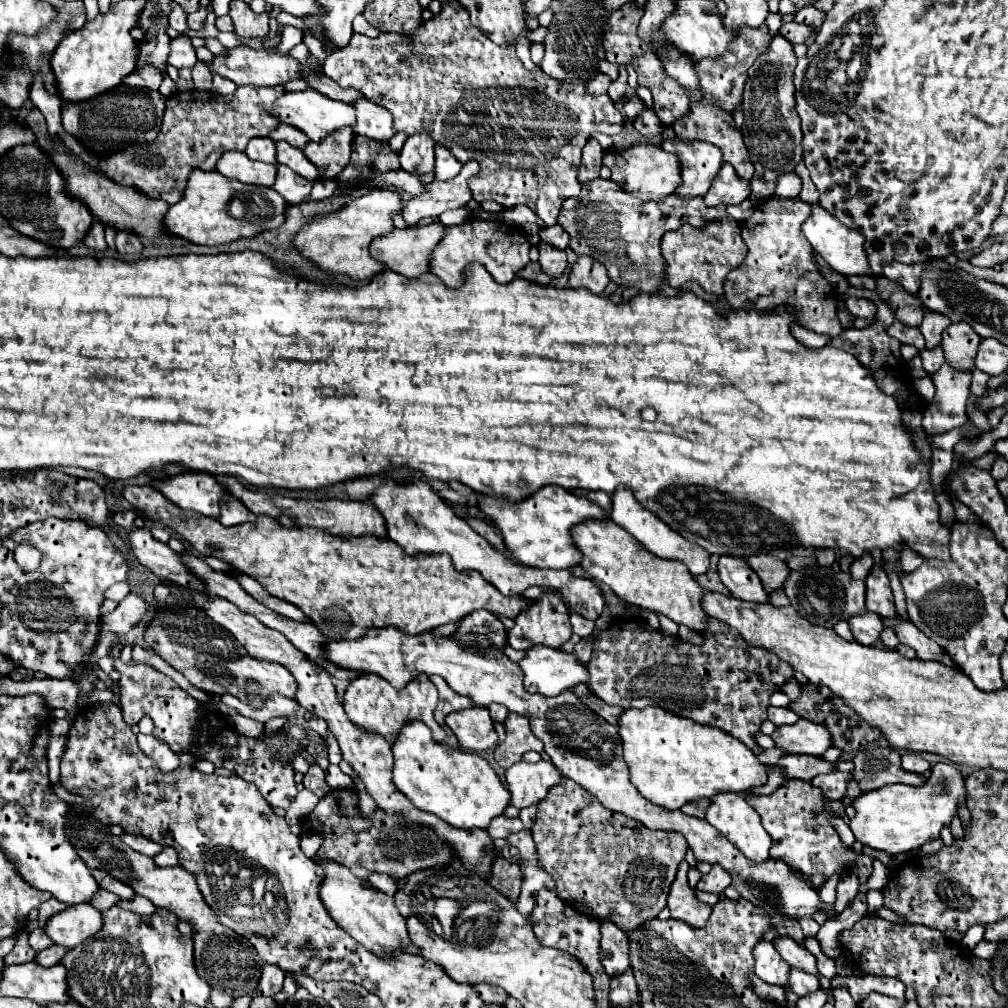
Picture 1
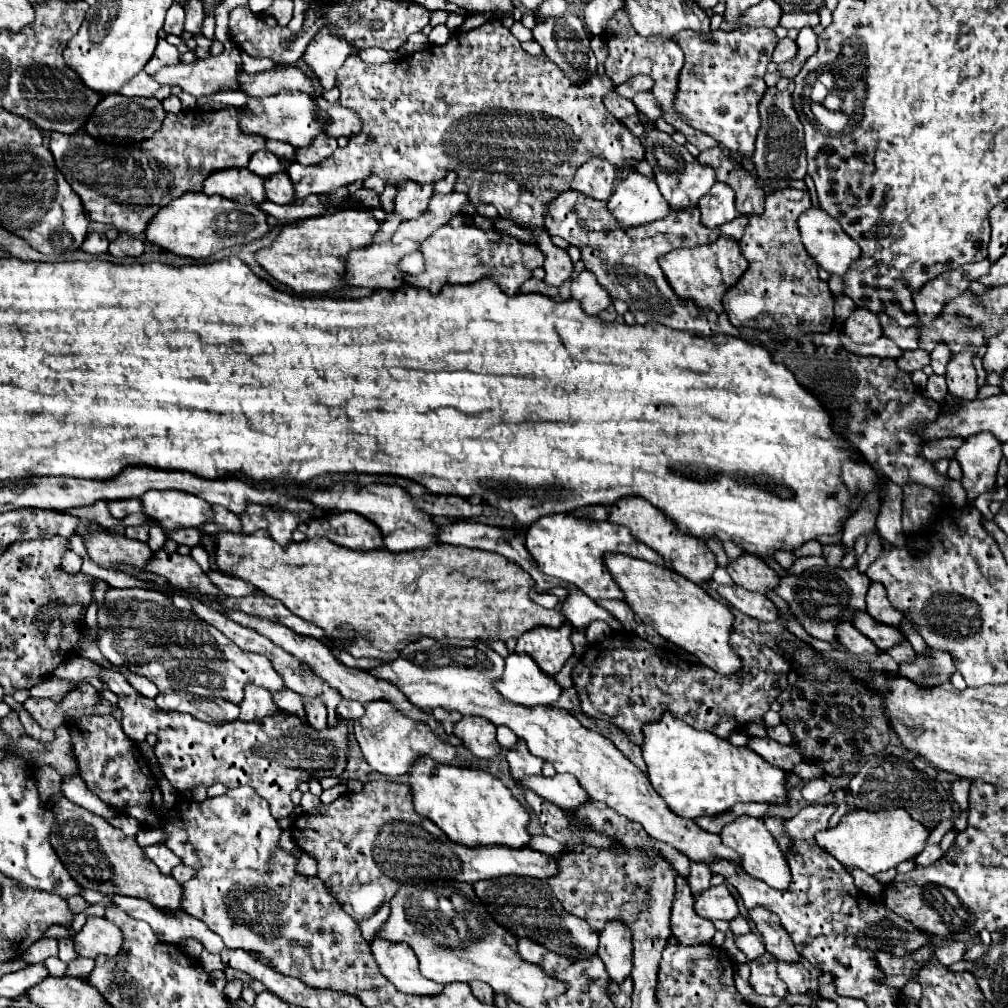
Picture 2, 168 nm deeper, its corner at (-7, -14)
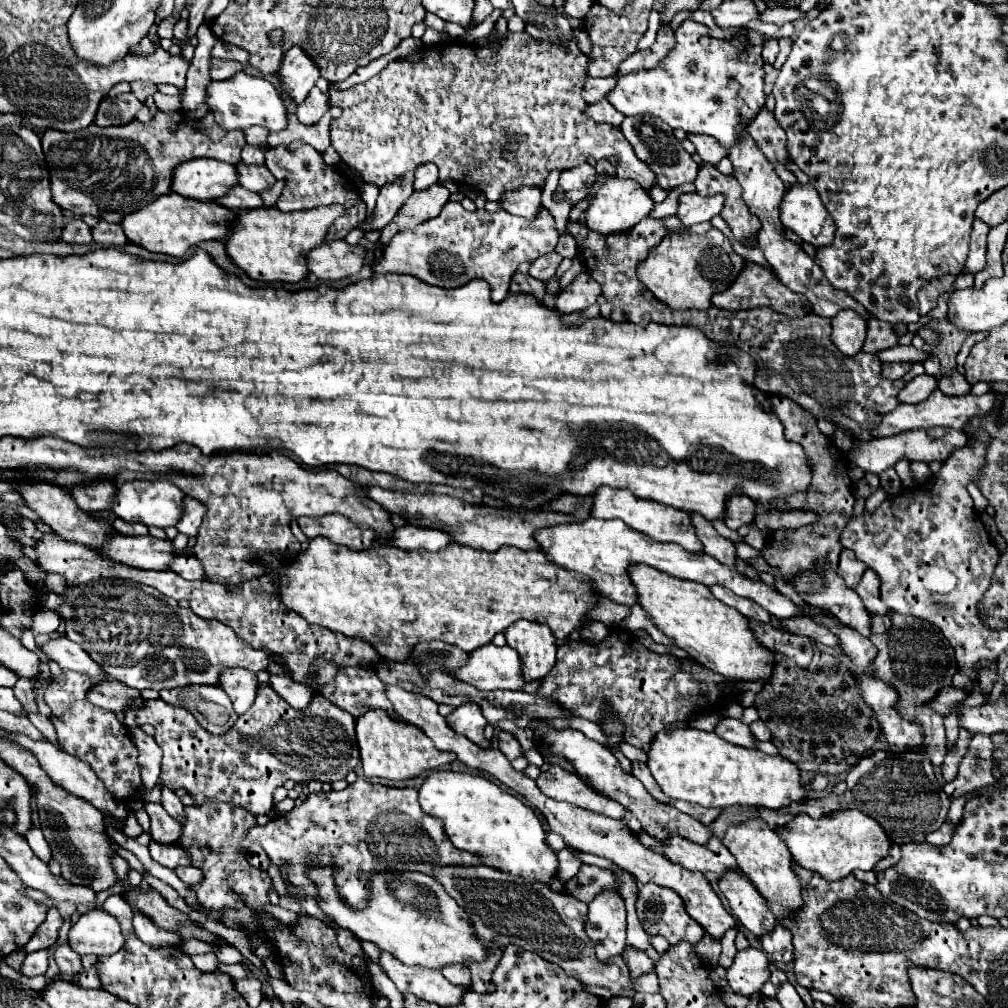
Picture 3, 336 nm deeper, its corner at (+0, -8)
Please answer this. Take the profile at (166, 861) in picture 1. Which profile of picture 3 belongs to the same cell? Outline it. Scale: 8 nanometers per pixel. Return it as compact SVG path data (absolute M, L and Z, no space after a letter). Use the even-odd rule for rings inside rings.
M178 866L176 870L176 876L182 880L182 882L186 882L186 884L200 884L200 880L204 878L202 876L202 872L198 870L198 868L194 868L194 866Z

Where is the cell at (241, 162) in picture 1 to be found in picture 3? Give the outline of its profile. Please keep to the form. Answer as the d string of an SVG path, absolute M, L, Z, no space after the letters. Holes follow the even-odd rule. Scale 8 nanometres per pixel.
M196 158L178 164L172 174L172 192L200 202L224 196L234 184L238 184L236 168L210 158Z

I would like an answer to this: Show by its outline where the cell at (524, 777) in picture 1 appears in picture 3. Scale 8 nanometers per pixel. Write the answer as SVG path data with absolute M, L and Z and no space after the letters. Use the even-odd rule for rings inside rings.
M550 766L548 772L542 772L538 776L536 784L542 790L542 794L554 800L570 802L578 808L604 814L614 820L624 820L626 816L626 808L622 808L622 804L598 794L588 784L584 784L584 780L578 774L566 772L560 766Z

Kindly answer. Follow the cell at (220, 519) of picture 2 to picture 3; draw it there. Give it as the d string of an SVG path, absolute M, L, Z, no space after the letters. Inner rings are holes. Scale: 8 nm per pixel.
M188 496L182 498L182 504L184 504L184 514L182 514L180 522L176 524L176 528L178 528L178 532L194 538L194 532L200 528L200 522L204 516L204 506L196 504L196 500L190 500Z

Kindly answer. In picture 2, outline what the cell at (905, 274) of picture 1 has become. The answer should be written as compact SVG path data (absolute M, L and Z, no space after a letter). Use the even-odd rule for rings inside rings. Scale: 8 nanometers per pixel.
M985 258L975 264L967 264L955 270L949 270L947 274L939 274L931 282L927 282L923 288L919 288L913 294L915 302L915 314L921 324L931 322L937 314L941 314L943 306L953 300L955 296L969 290L969 284L985 274L989 274L991 260Z

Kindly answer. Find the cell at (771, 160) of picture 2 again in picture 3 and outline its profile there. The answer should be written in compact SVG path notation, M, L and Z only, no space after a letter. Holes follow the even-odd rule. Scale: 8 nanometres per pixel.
M762 108L758 116L748 126L750 138L756 142L756 146L764 152L768 162L772 164L790 164L788 150L786 150L786 136L784 130L776 124L774 114Z

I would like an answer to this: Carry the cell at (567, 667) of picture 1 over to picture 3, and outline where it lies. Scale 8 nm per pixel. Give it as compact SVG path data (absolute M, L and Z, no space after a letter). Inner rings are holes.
M494 644L470 652L466 664L452 670L452 676L478 690L520 690L524 686L516 650L508 646L498 648Z

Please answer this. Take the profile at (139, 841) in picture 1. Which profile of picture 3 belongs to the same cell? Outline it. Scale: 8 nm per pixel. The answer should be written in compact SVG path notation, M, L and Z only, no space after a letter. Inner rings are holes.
M150 842L150 856L158 862L158 864L162 864L162 866L166 866L166 868L170 868L170 870L174 870L174 868L178 868L178 866L182 866L190 856L186 856L188 852L182 848L182 846L178 846L178 848L174 848L174 846L168 846L168 844L160 844L160 842Z

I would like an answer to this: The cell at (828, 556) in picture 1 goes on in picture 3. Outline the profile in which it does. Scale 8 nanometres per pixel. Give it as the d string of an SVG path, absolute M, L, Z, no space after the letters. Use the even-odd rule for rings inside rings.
M753 526L751 530L752 531L744 537L744 541L751 547L761 550L766 543L765 538L762 537L762 532L757 528L757 526Z

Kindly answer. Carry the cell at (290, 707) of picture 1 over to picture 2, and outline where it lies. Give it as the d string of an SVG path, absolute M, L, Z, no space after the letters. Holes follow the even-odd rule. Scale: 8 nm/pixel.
M247 686L245 698L241 702L241 714L239 714L243 722L253 722L253 720L261 720L267 716L275 716L277 712L279 708L273 702L273 696L267 694L267 690L259 686Z

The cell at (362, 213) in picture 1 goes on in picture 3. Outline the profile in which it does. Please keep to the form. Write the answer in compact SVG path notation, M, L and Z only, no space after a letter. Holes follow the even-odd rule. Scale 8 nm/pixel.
M338 204L316 206L310 210L296 212L282 212L278 208L244 210L236 216L232 224L232 234L226 240L226 254L252 280L300 282L308 274L306 254L324 242L330 224L342 214L344 208L340 208Z

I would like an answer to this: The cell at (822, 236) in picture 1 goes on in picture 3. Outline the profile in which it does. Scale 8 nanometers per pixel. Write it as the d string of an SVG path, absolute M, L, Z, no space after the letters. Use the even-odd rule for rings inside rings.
M792 184L782 198L780 218L784 228L798 234L814 248L832 244L836 224L826 212L812 184Z

